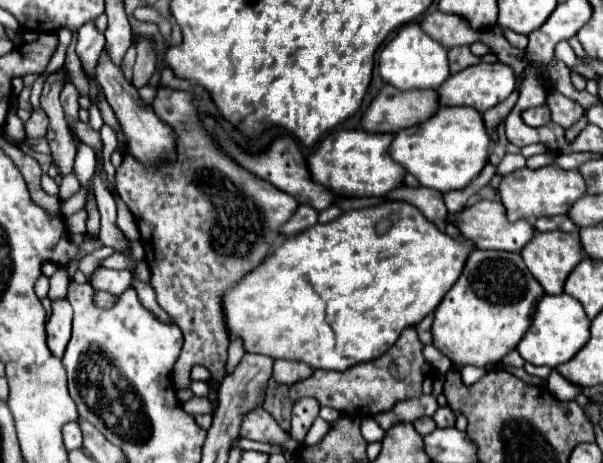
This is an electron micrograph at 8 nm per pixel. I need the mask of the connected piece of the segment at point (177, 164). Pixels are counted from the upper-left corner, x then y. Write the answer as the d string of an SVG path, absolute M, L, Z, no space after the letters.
M158 88L152 108L176 134L176 160L158 166L142 166L125 150L122 164L116 170L116 190L136 220L140 242L146 250L146 264L150 266L150 284L156 290L158 302L184 334L184 346L174 366L174 384L178 388L188 388L190 370L196 364L206 366L212 378L220 382L224 378L224 358L230 344L222 314L222 294L264 260L272 242L278 238L278 228L294 214L298 202L282 190L276 190L270 182L250 174L216 144L218 140L202 122L192 92Z

